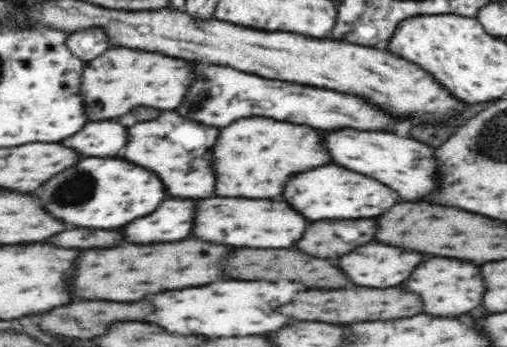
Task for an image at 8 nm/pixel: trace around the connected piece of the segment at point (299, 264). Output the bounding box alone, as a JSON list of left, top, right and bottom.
[226,249,348,289]

